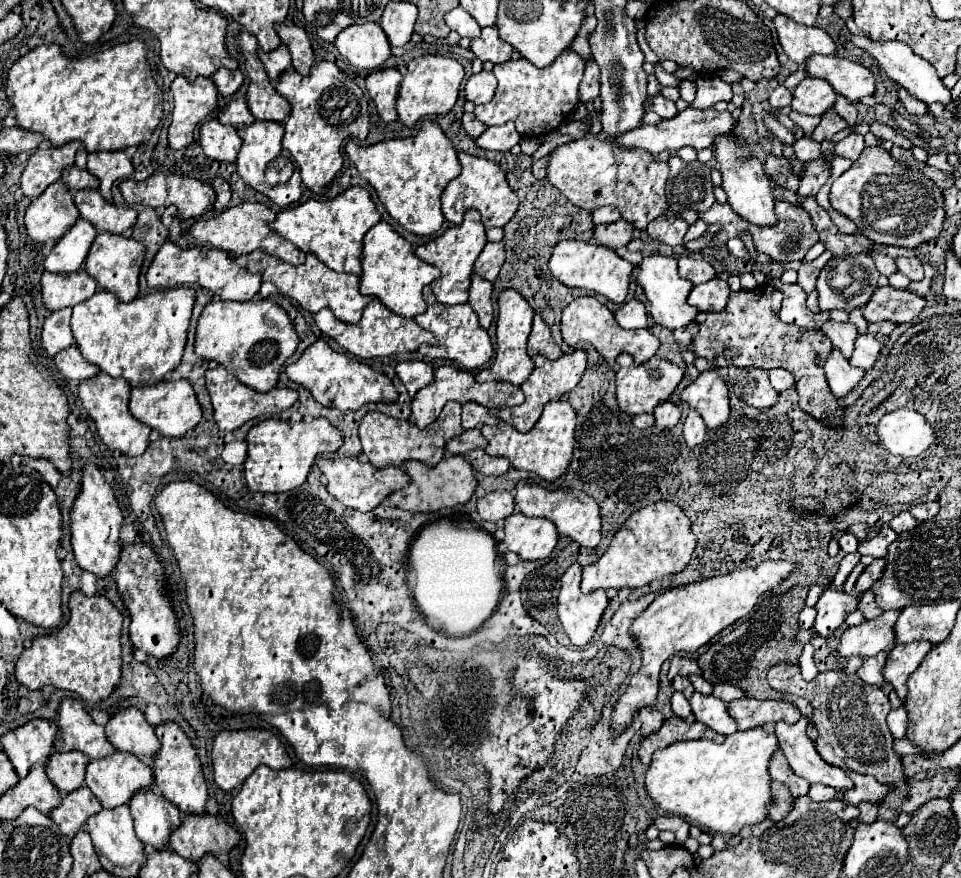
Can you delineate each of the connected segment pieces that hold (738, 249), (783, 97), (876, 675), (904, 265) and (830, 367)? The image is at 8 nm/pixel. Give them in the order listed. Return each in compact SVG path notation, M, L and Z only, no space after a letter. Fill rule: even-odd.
M739 238L730 239L726 244L732 255L736 256L739 259L750 259L750 256L745 250L743 242L741 242Z
M779 86L771 92L769 96L769 104L775 106L775 108L783 108L783 106L789 106L791 104L791 92L785 88L785 86Z
M881 652L873 658L865 658L863 660L863 666L859 668L859 678L865 682L865 684L871 684L871 686L883 686L885 684L885 678L883 678L883 664L887 662L887 654Z
M897 258L897 268L911 280L923 280L923 264L919 258Z
M835 348L829 354L829 360L825 364L825 376L827 376L831 392L837 398L843 398L859 384L859 380L865 376L865 372L861 372L861 368L851 366L847 362L847 358Z

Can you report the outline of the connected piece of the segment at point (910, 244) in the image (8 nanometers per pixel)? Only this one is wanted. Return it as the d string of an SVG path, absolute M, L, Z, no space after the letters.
M867 146L861 152L861 156L853 162L853 166L833 182L829 202L837 212L851 218L857 224L857 230L869 240L877 244L899 246L899 248L917 248L919 244L937 240L945 222L943 194L935 186L935 182L931 182L925 174L915 172L903 166L901 162L895 162L893 156L885 148L879 148L879 146Z

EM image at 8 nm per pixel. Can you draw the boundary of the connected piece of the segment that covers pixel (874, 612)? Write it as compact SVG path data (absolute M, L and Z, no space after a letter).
M871 590L865 592L865 594L859 598L859 610L865 614L867 620L869 620L869 618L877 618L877 616L883 614L883 610L875 606L875 594L873 594Z

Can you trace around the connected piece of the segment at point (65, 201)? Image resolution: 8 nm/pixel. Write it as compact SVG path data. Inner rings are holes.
M63 180L53 182L25 212L25 228L35 242L59 240L79 218L73 196Z

